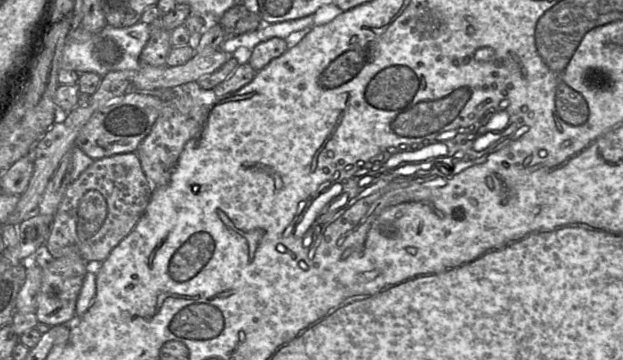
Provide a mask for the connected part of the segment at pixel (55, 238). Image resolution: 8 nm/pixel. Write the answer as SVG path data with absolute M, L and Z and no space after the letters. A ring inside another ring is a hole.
M136 152L94 160L66 188L54 215L44 254L50 258L79 255L85 261L104 261L143 215L153 192Z

